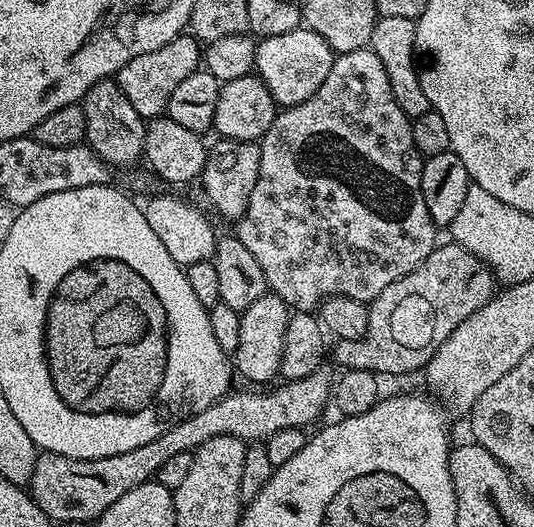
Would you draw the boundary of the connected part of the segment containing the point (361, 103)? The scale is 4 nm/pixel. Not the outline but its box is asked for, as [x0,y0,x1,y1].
[236,47,436,310]

